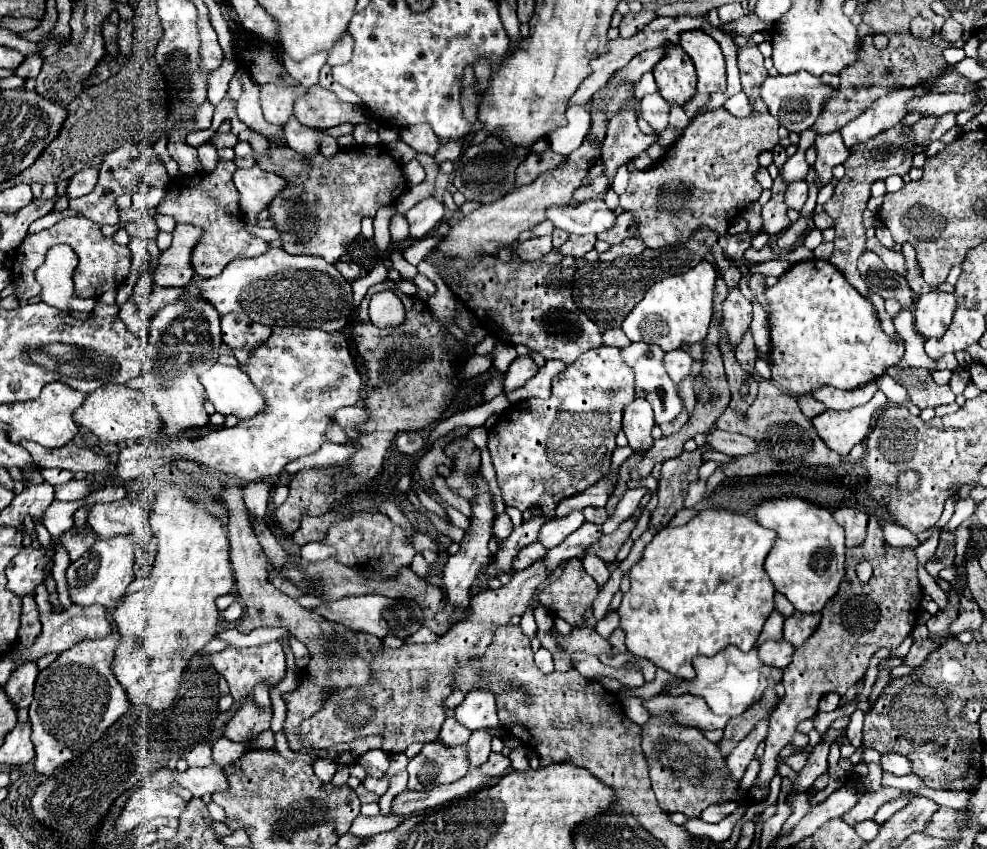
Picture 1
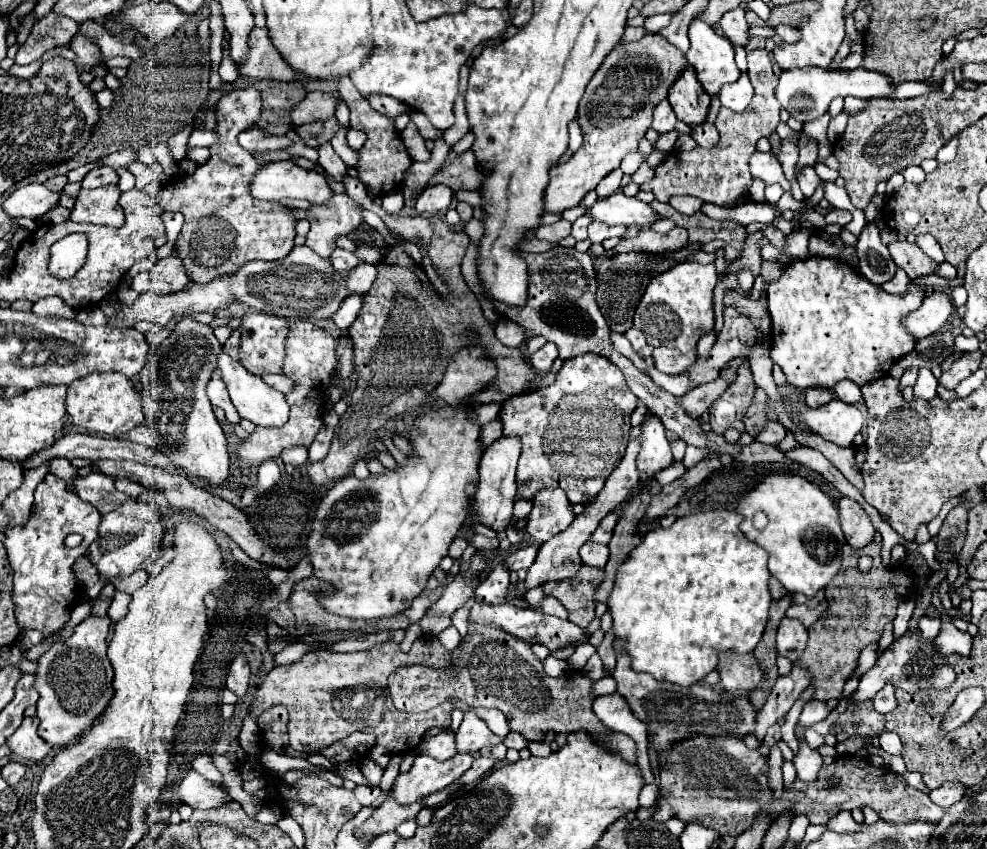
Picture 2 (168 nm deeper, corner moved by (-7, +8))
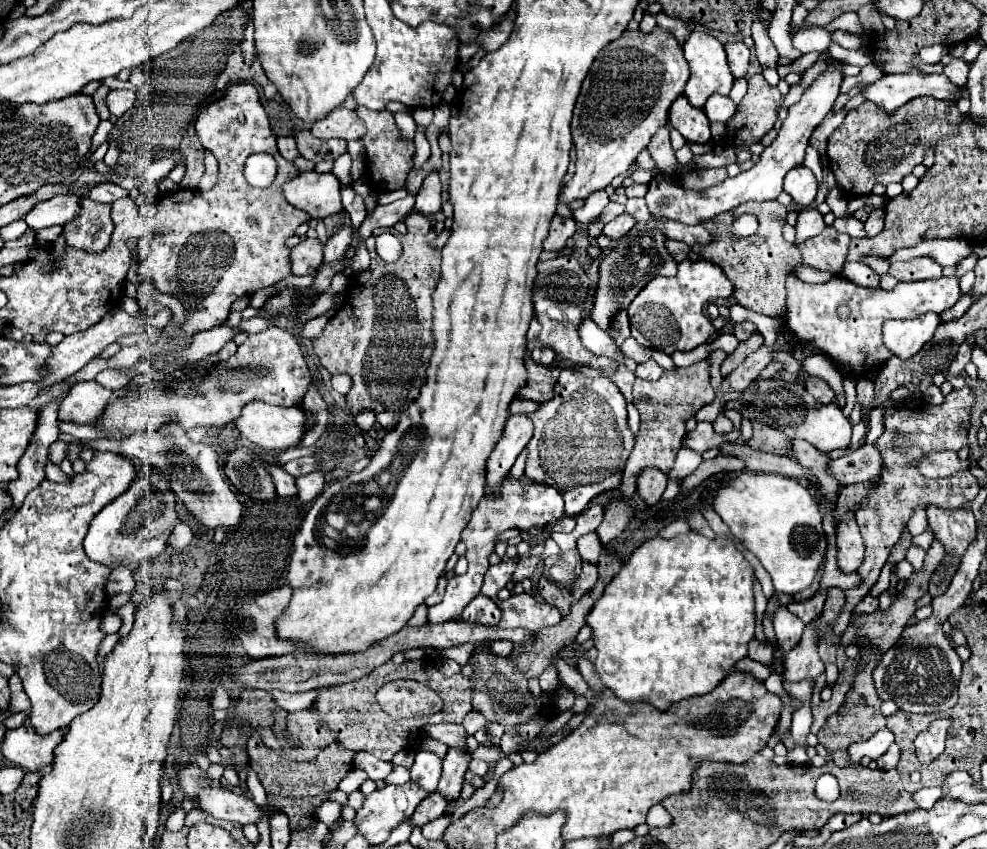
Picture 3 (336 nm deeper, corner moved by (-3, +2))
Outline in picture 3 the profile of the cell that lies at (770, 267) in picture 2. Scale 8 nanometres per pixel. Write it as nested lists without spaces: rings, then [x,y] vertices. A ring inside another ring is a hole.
[[[776,200],[746,202],[734,212],[718,214],[702,222],[702,226],[706,226],[710,234],[714,234],[714,242],[710,242],[710,246],[694,246],[694,252],[702,254],[704,260],[714,262],[716,266],[722,268],[726,276],[730,276],[730,282],[734,284],[734,300],[740,306],[750,308],[758,314],[772,316],[772,318],[780,318],[784,314],[784,296],[786,296],[784,280],[790,274],[790,270],[802,260],[798,254],[798,246],[782,238],[782,226],[786,222],[786,212],[788,212],[786,206],[778,204]],[[742,214],[756,216],[758,234],[750,238],[734,238],[730,234],[730,226],[734,224],[734,218]]]

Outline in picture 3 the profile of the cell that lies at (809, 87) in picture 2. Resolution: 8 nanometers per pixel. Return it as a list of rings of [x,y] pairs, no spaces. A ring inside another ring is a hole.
[[[914,70],[910,74],[886,74],[874,84],[868,84],[860,96],[884,110],[896,110],[918,96],[956,102],[960,88],[952,86],[944,74],[920,74]]]

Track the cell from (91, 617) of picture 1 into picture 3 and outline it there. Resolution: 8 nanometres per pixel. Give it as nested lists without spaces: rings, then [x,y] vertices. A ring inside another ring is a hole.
[[[106,613],[101,618],[100,629],[106,634],[118,632],[122,625],[120,618],[114,613]]]

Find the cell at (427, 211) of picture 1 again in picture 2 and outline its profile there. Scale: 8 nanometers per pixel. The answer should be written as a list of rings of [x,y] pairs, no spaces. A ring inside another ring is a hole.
[[[432,186],[432,188],[426,188],[418,200],[416,200],[416,214],[420,216],[436,216],[436,214],[442,214],[450,208],[450,202],[452,202],[452,190],[446,188],[446,186]]]

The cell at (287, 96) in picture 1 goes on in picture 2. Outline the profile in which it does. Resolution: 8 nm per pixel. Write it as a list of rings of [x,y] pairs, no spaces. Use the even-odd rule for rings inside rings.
[[[312,92],[292,110],[292,122],[296,126],[312,124],[312,122],[326,122],[334,116],[336,106],[338,106],[338,100],[334,96]]]

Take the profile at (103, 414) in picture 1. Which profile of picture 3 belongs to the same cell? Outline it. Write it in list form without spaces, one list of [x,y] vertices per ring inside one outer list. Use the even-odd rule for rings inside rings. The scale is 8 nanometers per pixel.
[[[96,380],[78,382],[70,388],[66,398],[60,402],[58,416],[64,422],[92,426],[102,418],[106,406],[110,404],[110,396],[112,390],[104,388]]]

